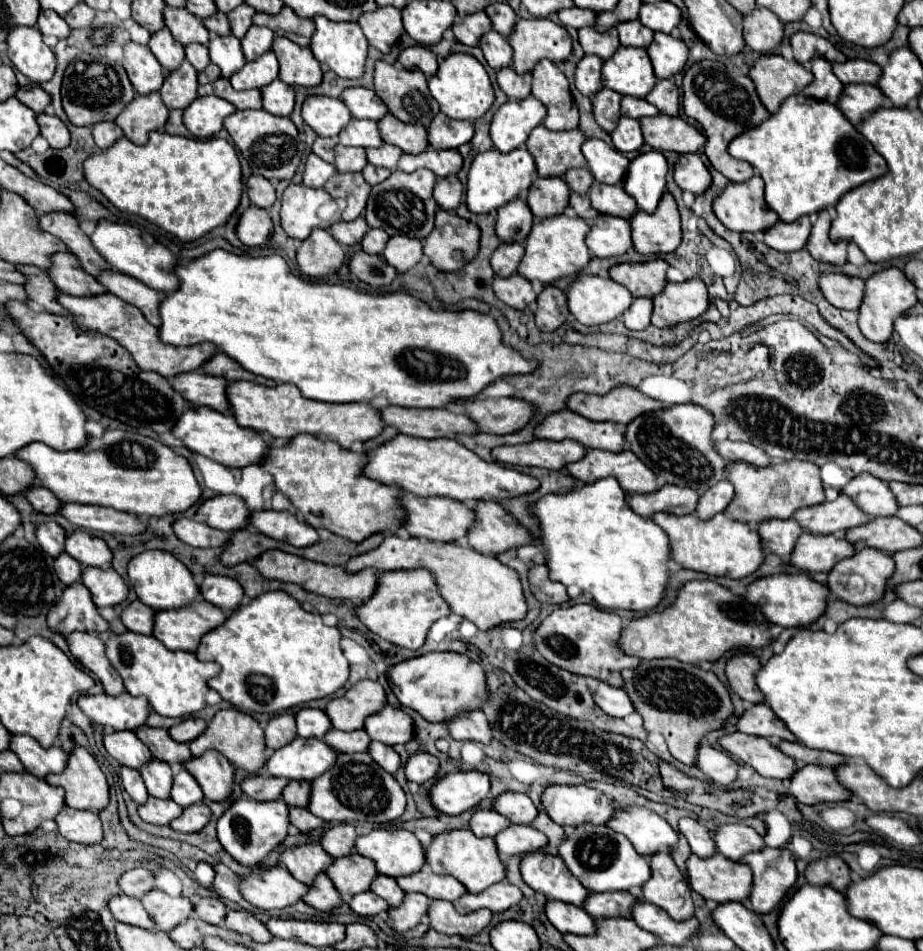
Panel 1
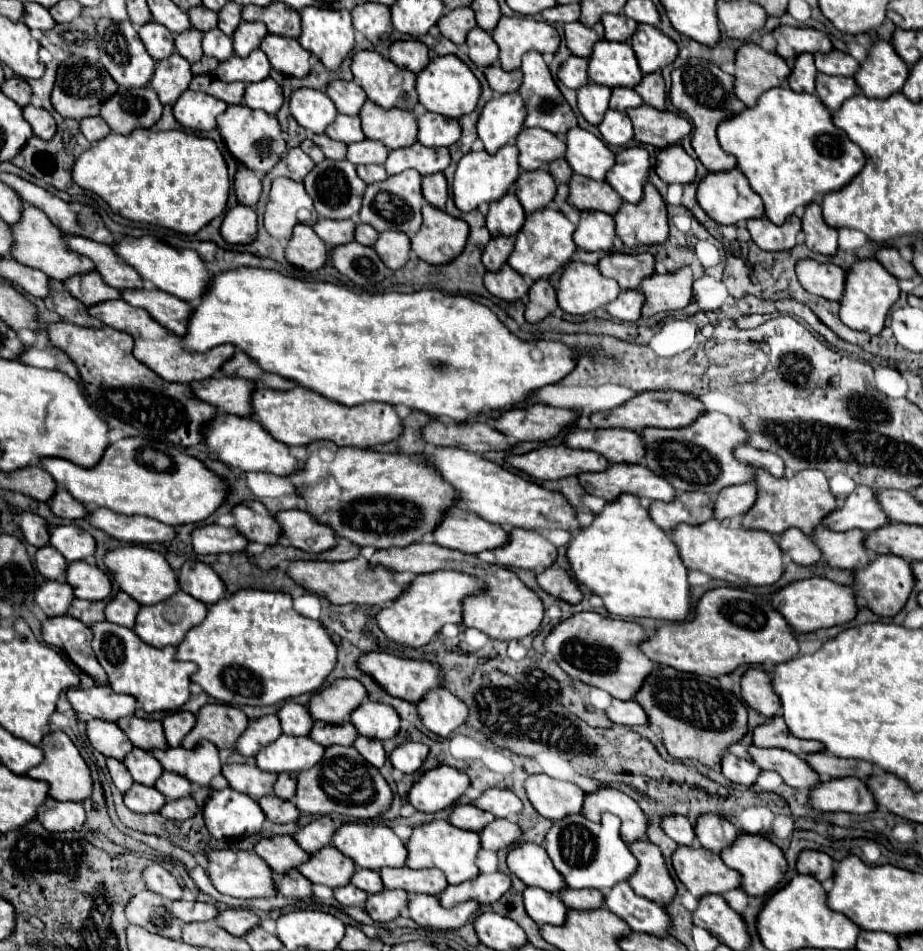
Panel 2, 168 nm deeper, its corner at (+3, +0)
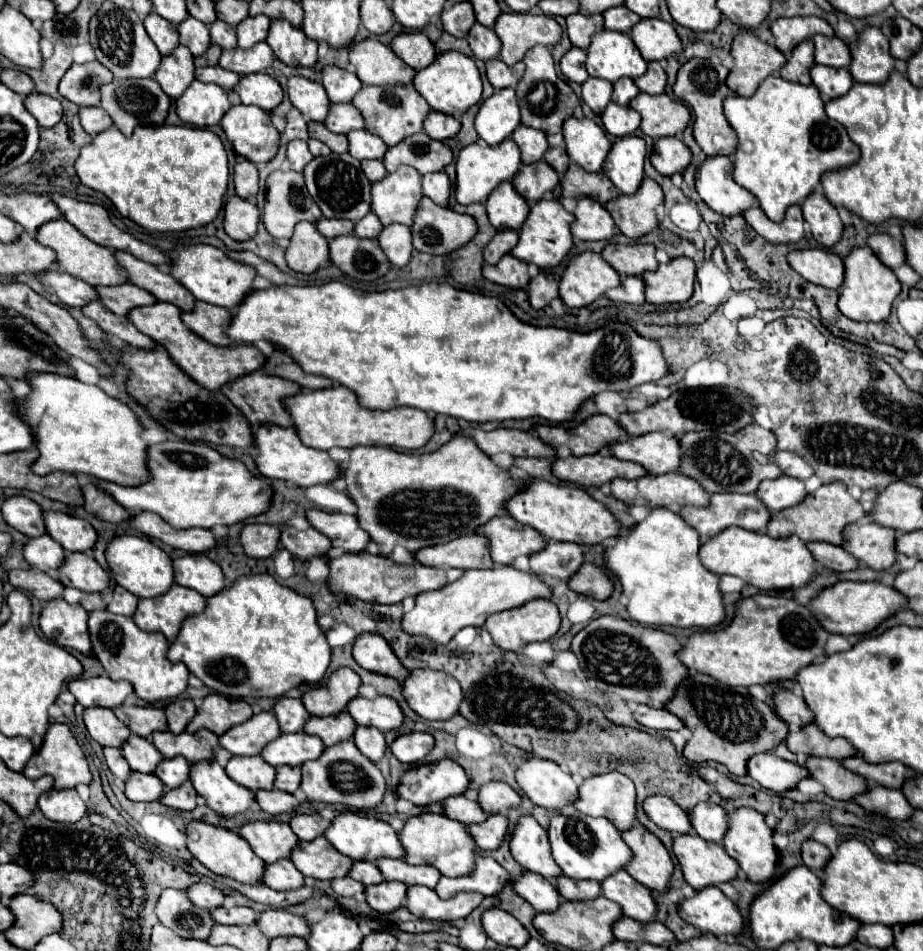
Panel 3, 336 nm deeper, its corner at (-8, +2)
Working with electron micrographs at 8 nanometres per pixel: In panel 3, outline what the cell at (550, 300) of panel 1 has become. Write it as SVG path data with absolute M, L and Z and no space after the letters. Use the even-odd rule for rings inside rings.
M539 272L529 284L529 302L535 310L541 310L559 298L559 282L551 272Z

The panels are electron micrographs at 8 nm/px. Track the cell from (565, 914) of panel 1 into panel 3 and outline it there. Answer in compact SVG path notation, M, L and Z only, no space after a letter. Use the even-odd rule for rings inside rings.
M527 872L519 880L513 882L513 888L519 896L523 896L537 912L555 912L561 904L561 896L553 882L545 880L539 874Z

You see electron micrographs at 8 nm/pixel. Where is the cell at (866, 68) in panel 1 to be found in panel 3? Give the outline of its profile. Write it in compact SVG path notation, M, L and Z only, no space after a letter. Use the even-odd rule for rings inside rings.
M813 36L815 42L815 62L833 66L833 68L849 68L851 64L851 50L847 42L841 38L825 38L825 36Z

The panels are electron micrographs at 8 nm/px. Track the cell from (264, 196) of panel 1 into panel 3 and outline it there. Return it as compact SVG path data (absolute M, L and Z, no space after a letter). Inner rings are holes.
M241 160L235 164L235 190L237 196L245 200L255 200L259 192L259 172L257 166L251 164L249 160Z

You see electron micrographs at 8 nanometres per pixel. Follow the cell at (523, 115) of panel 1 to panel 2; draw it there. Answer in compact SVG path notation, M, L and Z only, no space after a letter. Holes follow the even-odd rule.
M516 92L488 100L476 122L478 138L484 142L486 152L494 154L504 144L514 142L514 138L522 130L524 118L526 106Z

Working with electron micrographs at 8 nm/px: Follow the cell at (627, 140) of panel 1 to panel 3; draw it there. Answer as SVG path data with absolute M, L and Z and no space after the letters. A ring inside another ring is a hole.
M611 102L605 108L605 114L601 116L601 120L605 130L617 138L633 134L641 124L641 116L631 106L621 106L615 102Z

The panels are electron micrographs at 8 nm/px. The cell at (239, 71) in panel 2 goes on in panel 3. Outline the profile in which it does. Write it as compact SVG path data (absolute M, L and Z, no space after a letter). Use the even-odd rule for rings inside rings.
M259 42L255 44L255 48L243 50L243 48L233 48L233 50L225 50L221 54L221 68L237 72L241 76L245 74L257 74L257 72L265 72L275 60L273 50L269 48L267 42Z

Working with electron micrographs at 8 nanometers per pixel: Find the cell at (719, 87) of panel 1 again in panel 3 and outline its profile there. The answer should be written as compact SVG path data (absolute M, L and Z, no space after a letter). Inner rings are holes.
M693 58L681 66L677 74L677 82L673 86L675 96L681 102L687 102L687 106L695 112L693 136L707 156L733 158L737 150L737 134L733 132L733 128L729 128L729 122L725 120L725 114L723 114L723 100L727 96L733 96L733 90L725 82L727 76L729 76L729 70L721 62Z

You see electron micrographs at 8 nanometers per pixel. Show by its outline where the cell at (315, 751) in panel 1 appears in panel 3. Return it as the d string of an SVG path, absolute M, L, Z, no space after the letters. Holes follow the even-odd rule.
M305 732L281 734L273 742L269 742L261 756L271 766L301 766L309 760L317 760L325 750L325 744L317 740L317 736L309 736Z

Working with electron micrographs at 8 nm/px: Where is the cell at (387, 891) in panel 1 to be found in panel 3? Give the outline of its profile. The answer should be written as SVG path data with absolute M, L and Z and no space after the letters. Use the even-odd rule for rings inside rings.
M355 862L353 868L351 868L351 872L349 872L349 876L351 876L353 880L365 884L365 886L381 884L381 882L385 880L385 878L381 876L379 868L377 868L375 864L371 864L371 862Z

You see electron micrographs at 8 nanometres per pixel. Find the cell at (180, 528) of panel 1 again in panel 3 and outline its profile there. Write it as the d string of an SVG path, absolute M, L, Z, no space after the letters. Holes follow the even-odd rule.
M245 524L239 542L249 558L267 558L279 546L279 528L269 524Z

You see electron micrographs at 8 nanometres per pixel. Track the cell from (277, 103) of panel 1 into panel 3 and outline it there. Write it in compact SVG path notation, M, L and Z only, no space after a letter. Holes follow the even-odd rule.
M261 72L243 76L235 92L239 94L243 104L253 104L267 112L275 110L283 100L283 88L279 86L279 82L269 74L261 74Z

